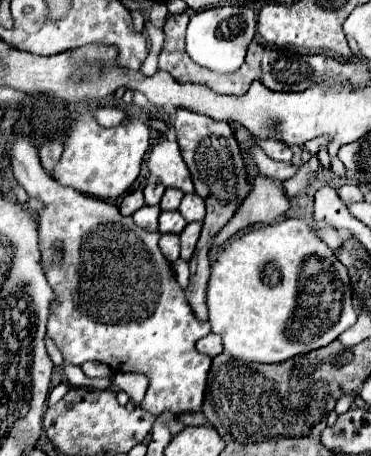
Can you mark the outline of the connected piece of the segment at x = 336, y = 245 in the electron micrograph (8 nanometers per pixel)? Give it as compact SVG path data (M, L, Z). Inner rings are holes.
M334 228L319 229L317 234L334 251L337 251L343 243Z

